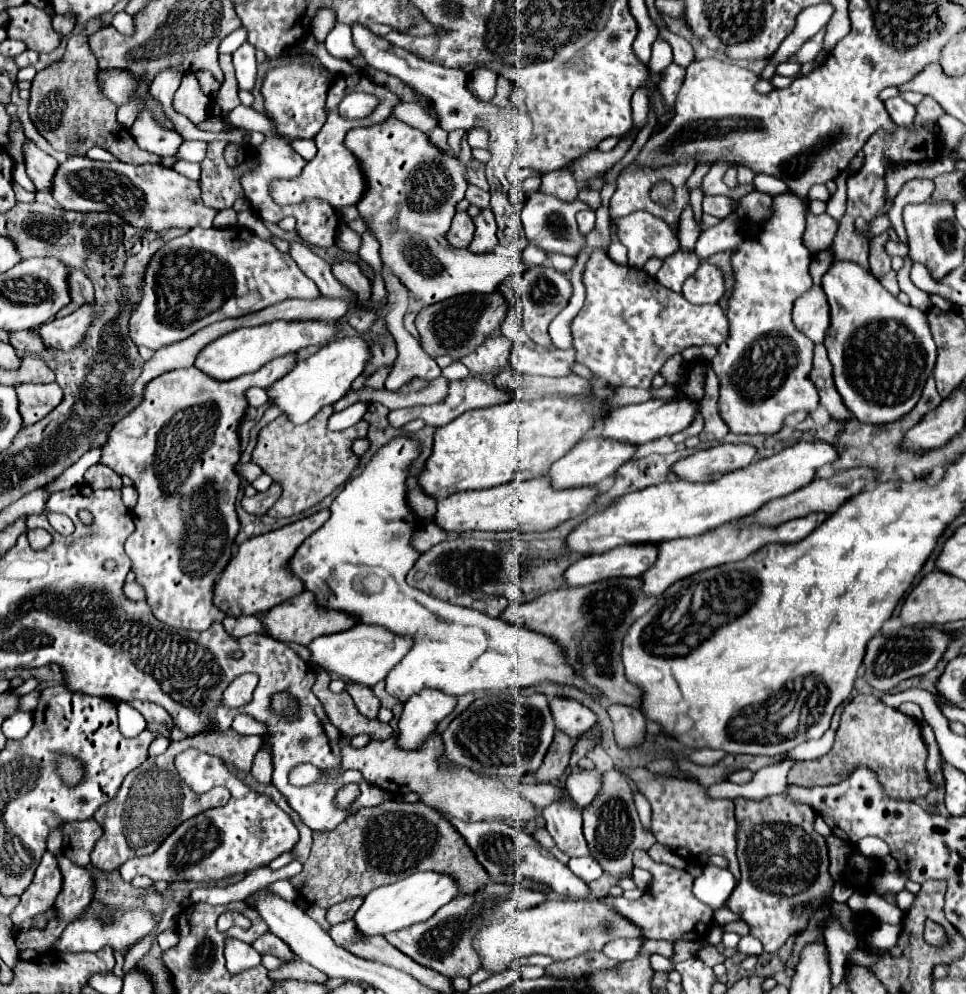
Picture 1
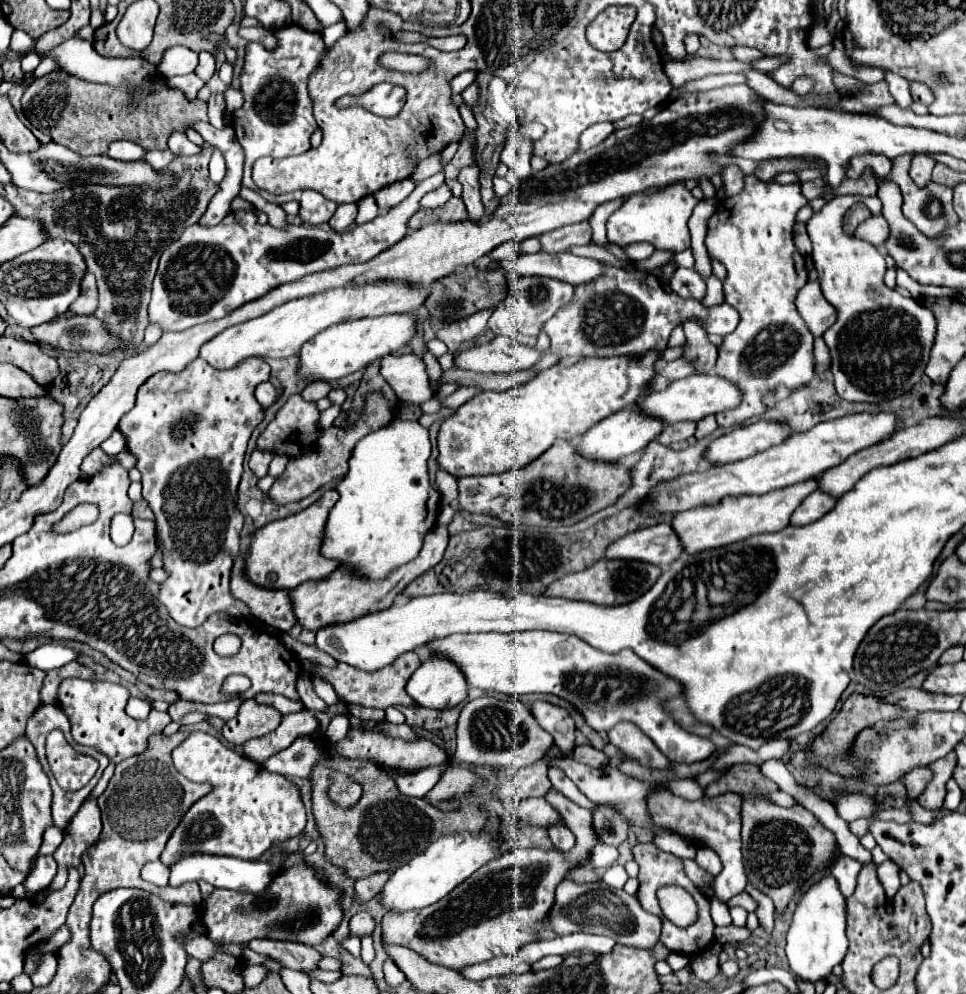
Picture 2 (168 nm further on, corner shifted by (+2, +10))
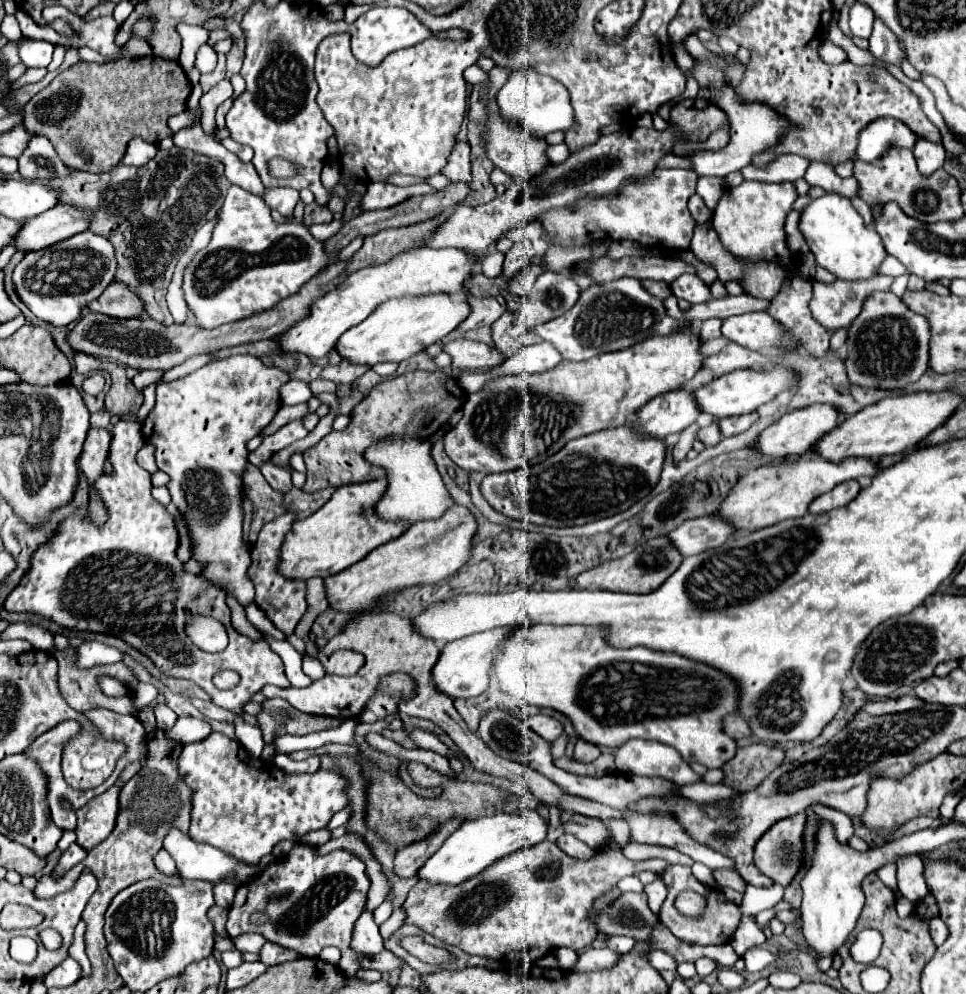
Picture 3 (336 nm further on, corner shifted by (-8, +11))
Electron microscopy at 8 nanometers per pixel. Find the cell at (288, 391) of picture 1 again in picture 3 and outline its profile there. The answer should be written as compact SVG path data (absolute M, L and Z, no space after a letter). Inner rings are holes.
M422 295L412 299L390 299L382 303L362 323L344 331L336 341L336 351L342 359L354 365L376 365L382 361L404 361L440 341L444 335L456 329L456 325L470 313L468 303L460 295Z

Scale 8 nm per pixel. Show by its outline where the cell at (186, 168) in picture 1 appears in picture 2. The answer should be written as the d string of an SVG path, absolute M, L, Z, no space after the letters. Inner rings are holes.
M154 150L154 152L148 152L148 154L144 156L144 160L146 160L154 170L158 170L158 168L166 168L166 166L174 160L174 154L172 154L170 150Z

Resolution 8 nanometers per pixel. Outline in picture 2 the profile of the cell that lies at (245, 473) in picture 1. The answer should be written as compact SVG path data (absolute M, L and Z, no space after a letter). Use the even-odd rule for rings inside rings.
M256 448L254 452L252 452L252 456L250 456L250 470L258 476L258 478L264 478L266 474L268 474L268 464L270 464L270 460L274 458L274 452L266 452L266 450L260 450L260 448Z

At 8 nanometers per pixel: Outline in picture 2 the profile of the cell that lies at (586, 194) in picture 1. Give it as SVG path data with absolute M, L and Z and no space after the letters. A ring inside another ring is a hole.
M682 182L668 184L666 188L652 194L634 194L608 218L606 222L608 240L618 246L628 246L634 242L650 242L656 250L682 252L690 248L688 218L692 216L694 200L696 198L690 194L690 190L686 190Z

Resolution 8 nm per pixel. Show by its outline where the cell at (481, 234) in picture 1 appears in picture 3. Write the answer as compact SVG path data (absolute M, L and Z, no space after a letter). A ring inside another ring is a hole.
M456 143L448 165L442 169L446 177L452 181L462 181L466 185L472 183L472 163L470 163L470 145L466 143Z

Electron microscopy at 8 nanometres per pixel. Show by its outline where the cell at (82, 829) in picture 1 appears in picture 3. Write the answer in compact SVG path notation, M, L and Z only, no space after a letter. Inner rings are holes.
M114 785L102 795L98 795L96 799L92 799L92 803L88 803L84 809L78 811L76 843L86 851L102 843L112 833L116 813L118 813L118 793L120 793L120 787Z

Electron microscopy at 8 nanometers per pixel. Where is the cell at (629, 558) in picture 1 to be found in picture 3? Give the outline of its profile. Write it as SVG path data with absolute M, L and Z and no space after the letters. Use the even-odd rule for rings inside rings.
M698 517L688 519L674 531L666 535L666 539L680 551L682 557L704 553L706 549L720 547L734 531L726 527L726 523L720 517Z

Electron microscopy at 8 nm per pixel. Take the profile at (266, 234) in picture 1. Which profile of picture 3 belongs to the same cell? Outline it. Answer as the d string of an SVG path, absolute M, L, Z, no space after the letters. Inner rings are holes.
M229 80L229 83L218 83L215 87L202 95L199 102L202 108L201 123L205 133L208 135L215 136L213 134L213 128L216 125L216 109L221 103L232 97L232 94L233 88Z

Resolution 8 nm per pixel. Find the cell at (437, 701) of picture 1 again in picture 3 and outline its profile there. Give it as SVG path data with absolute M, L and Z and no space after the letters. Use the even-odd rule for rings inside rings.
M506 627L500 631L484 631L484 633L476 633L476 635L468 635L464 639L446 643L446 647L440 651L440 659L436 661L436 665L432 667L432 681L436 685L436 689L444 695L448 695L450 699L470 699L476 695L482 695L488 687L488 669L494 661L496 649L500 645L500 641L512 631L514 627Z

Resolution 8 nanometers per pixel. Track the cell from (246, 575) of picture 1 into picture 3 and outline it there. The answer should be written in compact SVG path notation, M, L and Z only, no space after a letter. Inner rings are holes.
M386 479L360 485L342 485L316 513L302 521L296 521L286 533L284 543L280 547L278 571L286 579L302 581L308 581L310 577L336 575L336 571L344 571L346 567L354 565L378 545L384 545L386 541L392 541L394 537L402 535L408 527L400 523L380 521L372 511L372 503L380 499L384 483Z

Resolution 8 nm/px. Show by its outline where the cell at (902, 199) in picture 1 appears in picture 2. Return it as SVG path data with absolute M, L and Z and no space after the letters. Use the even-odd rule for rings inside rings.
M916 154L912 156L912 166L910 166L910 176L918 186L924 186L930 182L930 174L934 168L934 158L928 154Z

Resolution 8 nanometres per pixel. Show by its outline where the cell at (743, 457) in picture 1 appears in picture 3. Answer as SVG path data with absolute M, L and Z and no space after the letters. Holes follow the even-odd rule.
M810 405L804 409L796 409L790 411L786 415L782 415L776 423L768 425L752 443L760 455L768 455L768 457L786 457L786 455L796 455L796 453L804 453L808 451L818 439L820 435L824 435L826 431L830 431L832 427L836 427L840 413L836 409L832 409L832 405Z

